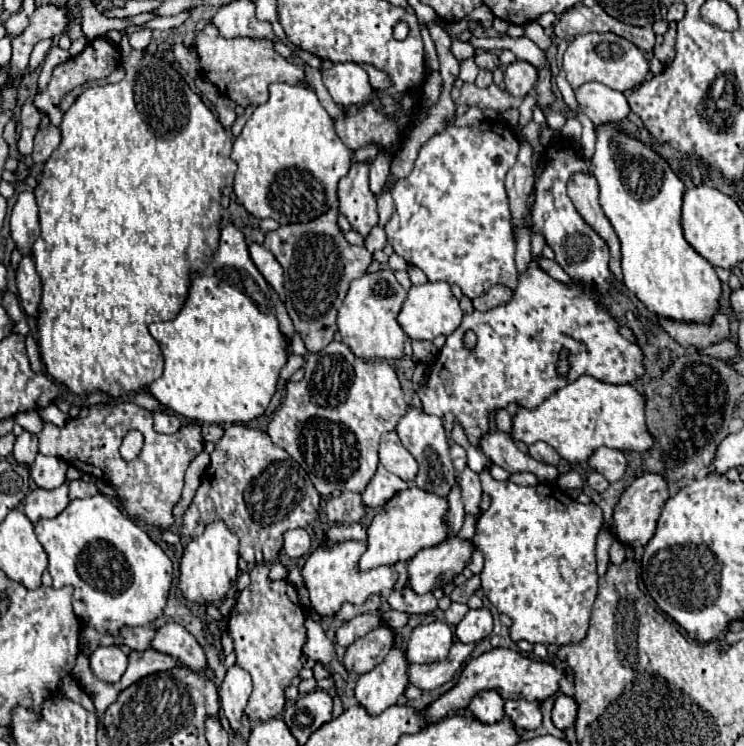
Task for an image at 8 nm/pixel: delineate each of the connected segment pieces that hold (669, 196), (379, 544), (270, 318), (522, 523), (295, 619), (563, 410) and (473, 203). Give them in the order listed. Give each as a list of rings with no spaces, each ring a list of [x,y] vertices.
[[[610,123],[596,127],[596,151],[590,163],[592,175],[596,177],[600,187],[600,207],[622,243],[624,285],[658,317],[708,323],[710,317],[716,313],[722,287],[720,279],[714,273],[714,267],[704,257],[700,257],[682,235],[680,207],[684,183],[680,181],[680,177],[652,147],[624,133],[618,125]]]
[[[416,485],[396,493],[384,509],[380,509],[368,525],[368,549],[360,557],[360,569],[368,571],[380,565],[394,565],[398,561],[410,561],[420,549],[434,547],[448,537],[448,499],[438,493],[424,491]]]
[[[228,221],[220,229],[220,243],[218,243],[218,249],[216,249],[214,257],[210,259],[210,263],[204,267],[202,273],[198,273],[198,271],[190,273],[190,291],[188,291],[188,297],[186,297],[186,303],[184,303],[182,311],[176,315],[176,319],[172,319],[168,323],[152,323],[150,325],[150,335],[158,341],[160,349],[162,349],[164,373],[162,373],[162,377],[158,381],[146,385],[146,391],[152,397],[156,397],[162,405],[166,405],[168,409],[172,409],[174,413],[178,413],[178,415],[182,415],[186,419],[192,419],[192,421],[198,421],[198,423],[218,423],[218,425],[224,425],[224,423],[246,423],[246,421],[252,421],[254,417],[264,413],[264,409],[268,407],[272,395],[276,393],[278,373],[286,365],[288,353],[286,353],[286,339],[284,339],[284,335],[278,329],[276,309],[274,309],[272,299],[270,299],[270,285],[266,283],[266,279],[262,277],[262,273],[256,269],[254,261],[250,259],[248,243],[246,243],[246,237],[244,237],[244,231],[242,231],[240,225],[236,225],[234,221]]]
[[[488,465],[479,478],[484,493],[490,497],[490,507],[480,515],[476,523],[474,545],[484,557],[482,569],[482,589],[490,603],[512,619],[510,637],[514,641],[526,639],[530,643],[578,643],[586,637],[592,605],[598,593],[598,571],[596,571],[596,535],[602,527],[602,509],[594,503],[582,505],[562,493],[556,485],[536,485],[524,487],[512,481],[496,481],[490,474]]]
[[[266,563],[250,571],[250,587],[244,589],[230,611],[228,633],[234,641],[236,665],[250,673],[254,691],[246,705],[246,715],[252,721],[266,721],[282,713],[284,689],[302,669],[302,649],[306,643],[306,613],[298,593],[290,581],[272,581]]]
[[[588,375],[558,389],[536,409],[518,407],[516,415],[512,415],[510,435],[524,445],[544,441],[568,463],[584,463],[598,447],[646,451],[652,445],[652,437],[646,433],[644,423],[644,397],[630,385],[610,385]]]
[[[486,119],[468,127],[450,125],[444,133],[422,145],[412,173],[406,179],[398,179],[392,189],[394,213],[384,229],[394,253],[404,257],[408,265],[424,271],[428,281],[446,281],[448,285],[458,285],[462,295],[466,295],[470,301],[482,297],[494,285],[506,285],[514,289],[518,285],[518,273],[514,265],[516,227],[512,223],[504,177],[514,165],[516,155],[518,137],[510,125],[500,119]]]

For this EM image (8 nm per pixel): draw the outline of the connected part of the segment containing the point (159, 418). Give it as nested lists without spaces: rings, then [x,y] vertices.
[[[154,413],[152,419],[156,433],[176,433],[180,429],[180,419],[172,413]]]

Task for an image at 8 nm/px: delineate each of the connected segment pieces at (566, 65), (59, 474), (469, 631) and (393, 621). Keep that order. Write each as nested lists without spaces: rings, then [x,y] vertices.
[[[588,33],[574,37],[574,41],[568,45],[562,69],[574,89],[588,81],[598,81],[608,85],[610,89],[624,93],[638,87],[646,79],[650,65],[644,53],[640,49],[634,49],[634,45],[630,45],[630,41],[626,41],[624,37],[616,33]]]
[[[36,455],[36,461],[30,465],[30,477],[34,483],[42,489],[56,489],[66,481],[66,471],[68,463],[52,457],[52,455]]]
[[[488,607],[470,609],[466,617],[456,625],[456,637],[462,643],[482,641],[492,633],[492,613]]]
[[[392,609],[384,611],[382,615],[390,619],[390,627],[394,627],[394,629],[404,627],[404,625],[410,621],[410,617],[412,617],[412,615],[408,615],[408,613],[404,613],[404,611],[392,611]]]

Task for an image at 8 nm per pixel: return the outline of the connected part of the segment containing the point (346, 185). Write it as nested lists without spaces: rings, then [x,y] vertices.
[[[354,163],[338,183],[338,209],[352,225],[352,231],[366,237],[378,225],[376,197],[368,189],[370,163]]]

